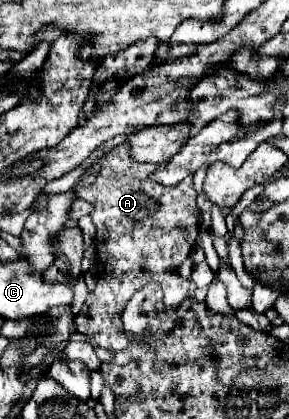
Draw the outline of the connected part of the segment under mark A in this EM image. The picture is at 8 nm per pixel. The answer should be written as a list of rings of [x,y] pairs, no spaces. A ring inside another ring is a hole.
[[[119,144],[113,150],[109,150],[101,158],[101,172],[95,178],[93,184],[79,184],[77,186],[77,198],[87,200],[95,206],[91,218],[97,226],[97,236],[95,236],[95,262],[97,262],[97,286],[95,290],[87,296],[81,312],[75,318],[77,332],[87,334],[95,346],[109,348],[109,350],[123,350],[129,346],[129,340],[123,332],[123,322],[121,322],[121,312],[131,300],[131,296],[147,282],[159,282],[163,291],[164,304],[175,306],[188,298],[191,290],[191,282],[175,274],[175,268],[191,254],[197,234],[199,234],[199,210],[195,204],[197,192],[193,188],[193,174],[187,176],[181,184],[177,186],[163,186],[155,180],[151,180],[151,172],[155,172],[159,164],[139,164],[129,156],[129,144]]]

